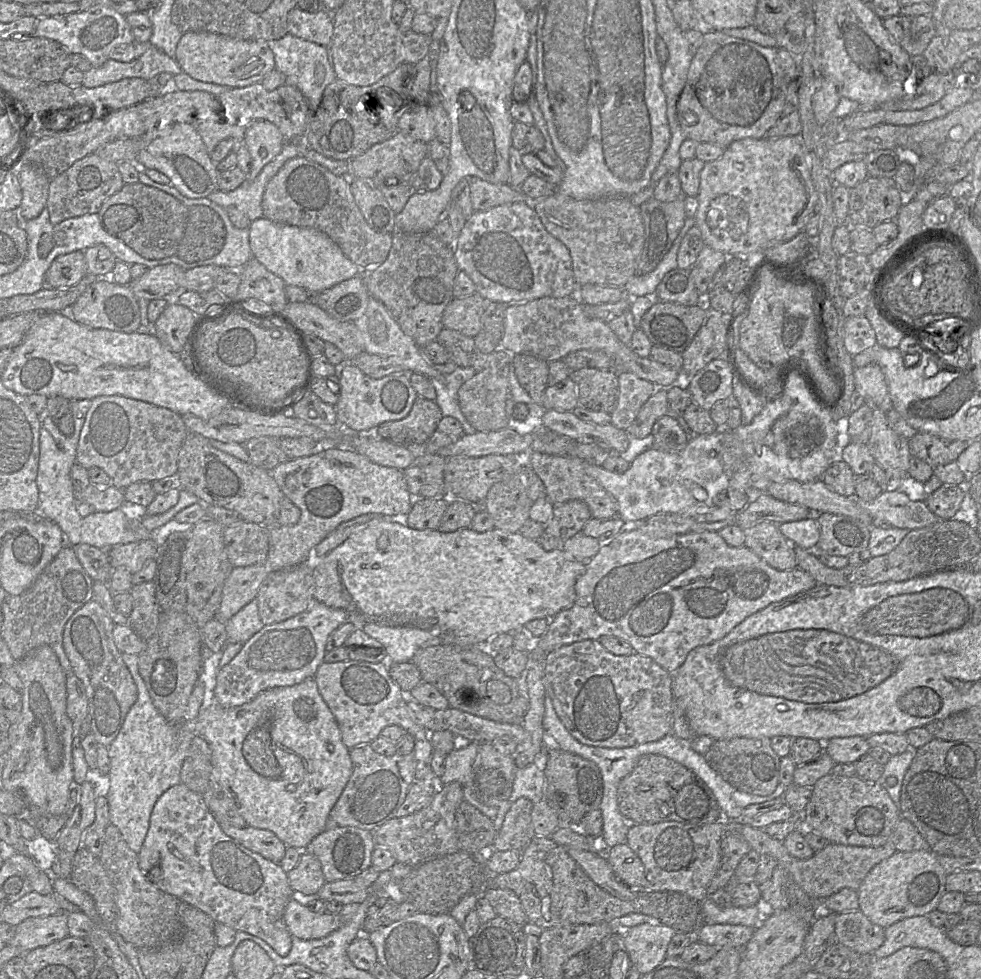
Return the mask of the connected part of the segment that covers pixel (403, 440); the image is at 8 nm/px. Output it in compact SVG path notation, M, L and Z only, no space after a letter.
M418 397L405 418L382 423L374 433L380 438L405 445L414 454L416 462L416 457L426 454L426 443L443 417L435 401Z

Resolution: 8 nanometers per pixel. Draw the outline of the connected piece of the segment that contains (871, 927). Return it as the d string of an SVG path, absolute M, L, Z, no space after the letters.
M861 911L836 914L836 943L859 954L872 955L885 940L885 929L873 924Z

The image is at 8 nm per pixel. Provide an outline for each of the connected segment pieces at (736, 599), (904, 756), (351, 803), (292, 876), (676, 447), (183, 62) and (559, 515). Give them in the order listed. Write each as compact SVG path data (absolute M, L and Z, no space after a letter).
M626 526L611 541L602 543L598 553L585 563L586 570L575 583L574 605L551 618L547 631L534 641L544 660L561 646L616 636L627 641L634 652L651 658L668 673L674 673L692 649L721 639L745 618L769 604L817 585L811 575L799 568L777 570L746 546L729 546L716 531L659 538L649 536L641 527Z
M909 748L907 751L893 755L883 766L883 774L877 783L884 787L891 800L899 808L902 781L908 770L917 749Z
M369 744L351 748L349 756L353 771L329 813L325 830L352 826L373 832L386 821L395 818L397 809L415 781L415 758L413 752L407 755L395 753L384 756L376 753Z
M302 851L297 865L287 874L293 893L316 895L326 883L319 860L311 853Z
M668 413L661 416L653 424L649 436L651 440L650 449L657 449L667 453L680 452L683 449L685 449L689 440L697 435L702 435L702 434L695 434L694 432L692 432L690 427L688 426L688 424L681 415L678 415L676 418L674 418L671 414Z
M185 32L176 47L175 60L193 79L241 88L260 83L274 69L275 57L265 40L241 40L208 32Z
M571 500L554 505L553 517L545 525L544 533L561 540L567 540L582 531L591 519L587 504L580 500Z

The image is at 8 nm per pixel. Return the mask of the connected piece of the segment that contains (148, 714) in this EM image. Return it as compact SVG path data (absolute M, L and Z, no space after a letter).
M123 653L121 657L136 684L137 700L127 713L119 734L108 747L110 771L107 777L101 779L107 785L110 823L119 829L128 847L138 854L149 830L150 816L155 803L166 790L181 782L180 771L196 733L193 723L170 723L156 709L139 673L138 655Z

